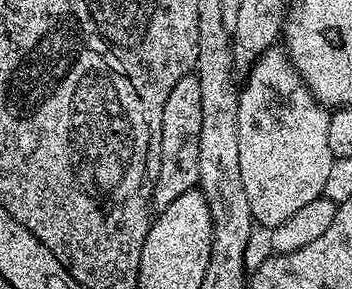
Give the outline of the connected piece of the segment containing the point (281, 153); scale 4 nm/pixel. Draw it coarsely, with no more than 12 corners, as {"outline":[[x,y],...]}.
{"outline":[[283,48],[239,90],[257,226],[325,196],[329,110]]}

